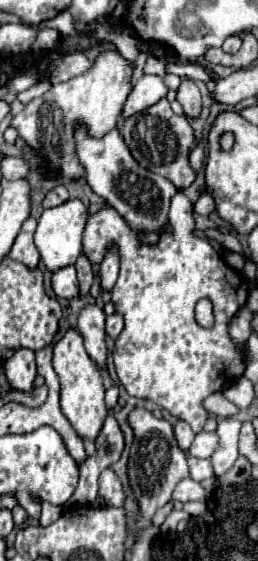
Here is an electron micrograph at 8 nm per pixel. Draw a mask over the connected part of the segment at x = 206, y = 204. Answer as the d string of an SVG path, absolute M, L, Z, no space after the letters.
M204 193L196 205L194 205L194 211L200 213L200 215L210 215L214 211L214 197L210 193Z

